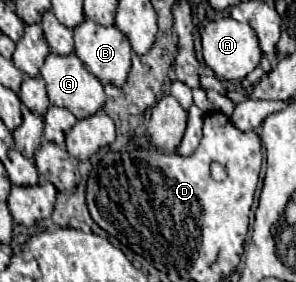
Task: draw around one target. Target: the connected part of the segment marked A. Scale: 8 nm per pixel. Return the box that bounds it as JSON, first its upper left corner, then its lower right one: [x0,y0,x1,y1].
[202,16,262,80]

